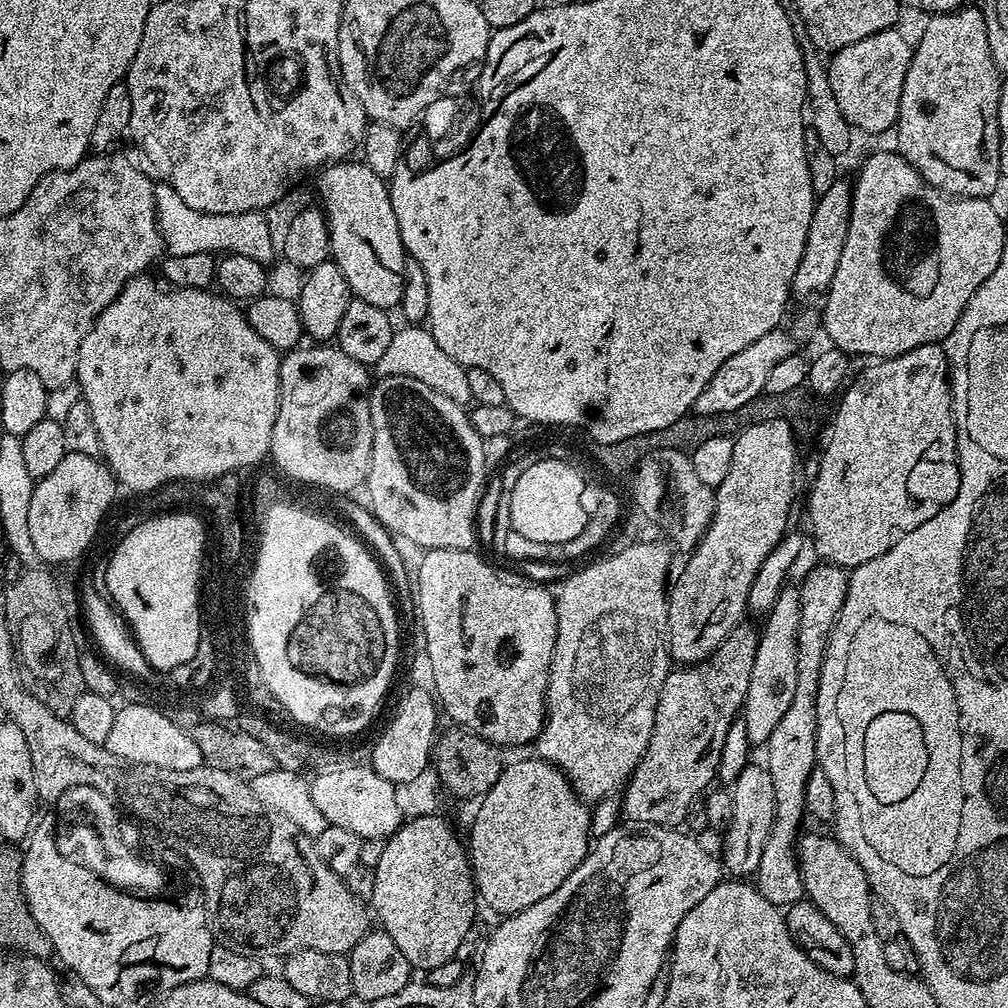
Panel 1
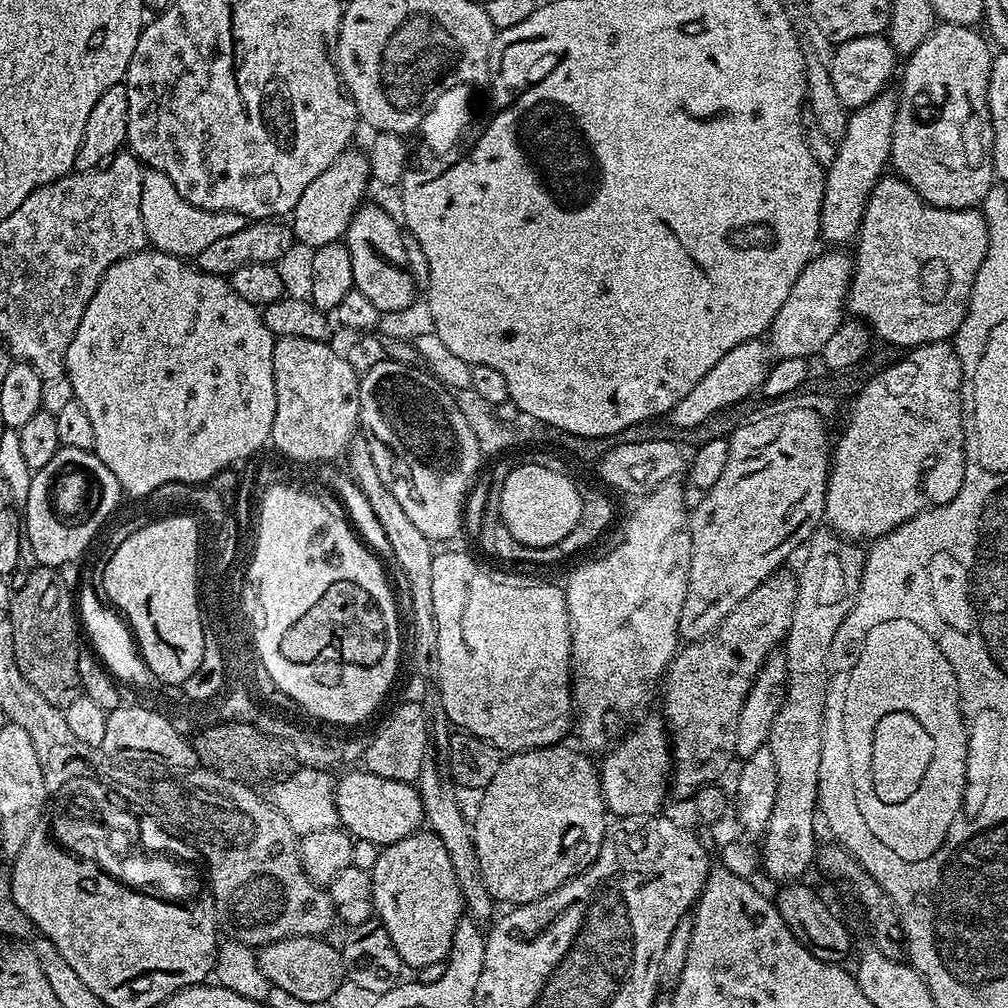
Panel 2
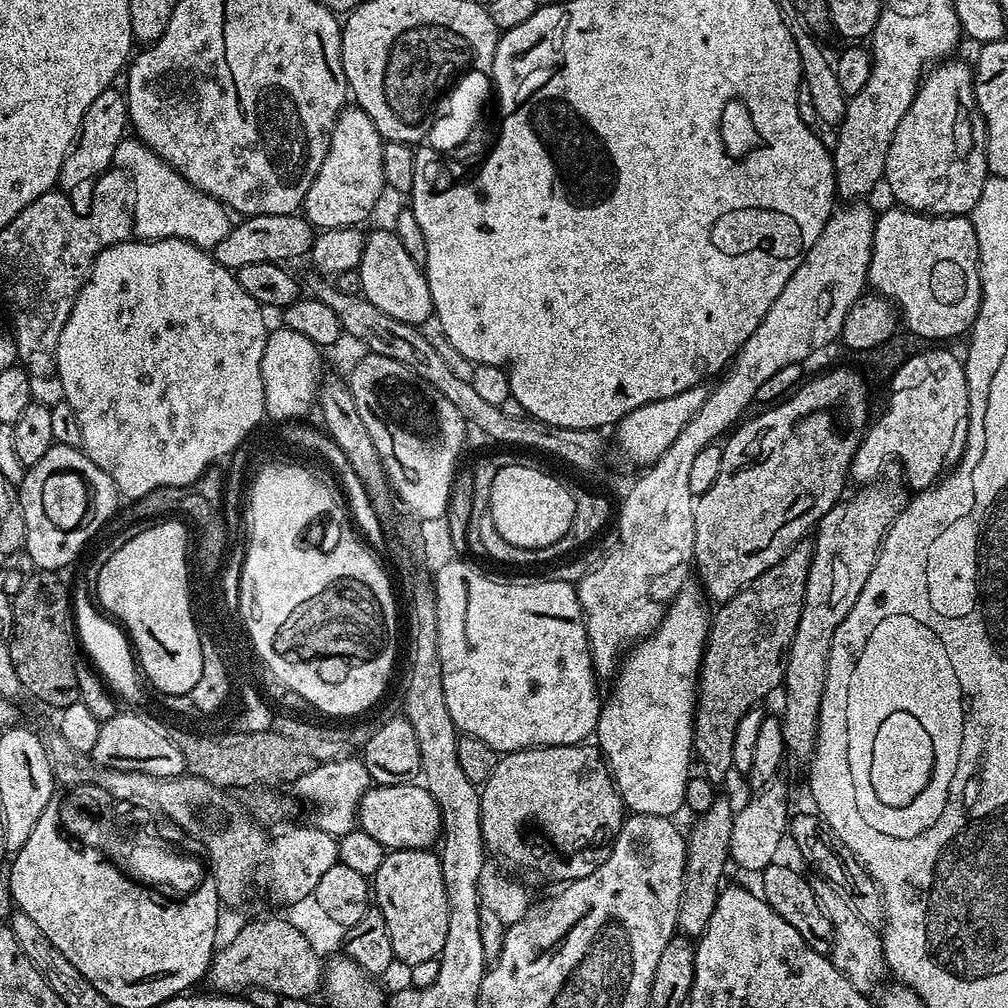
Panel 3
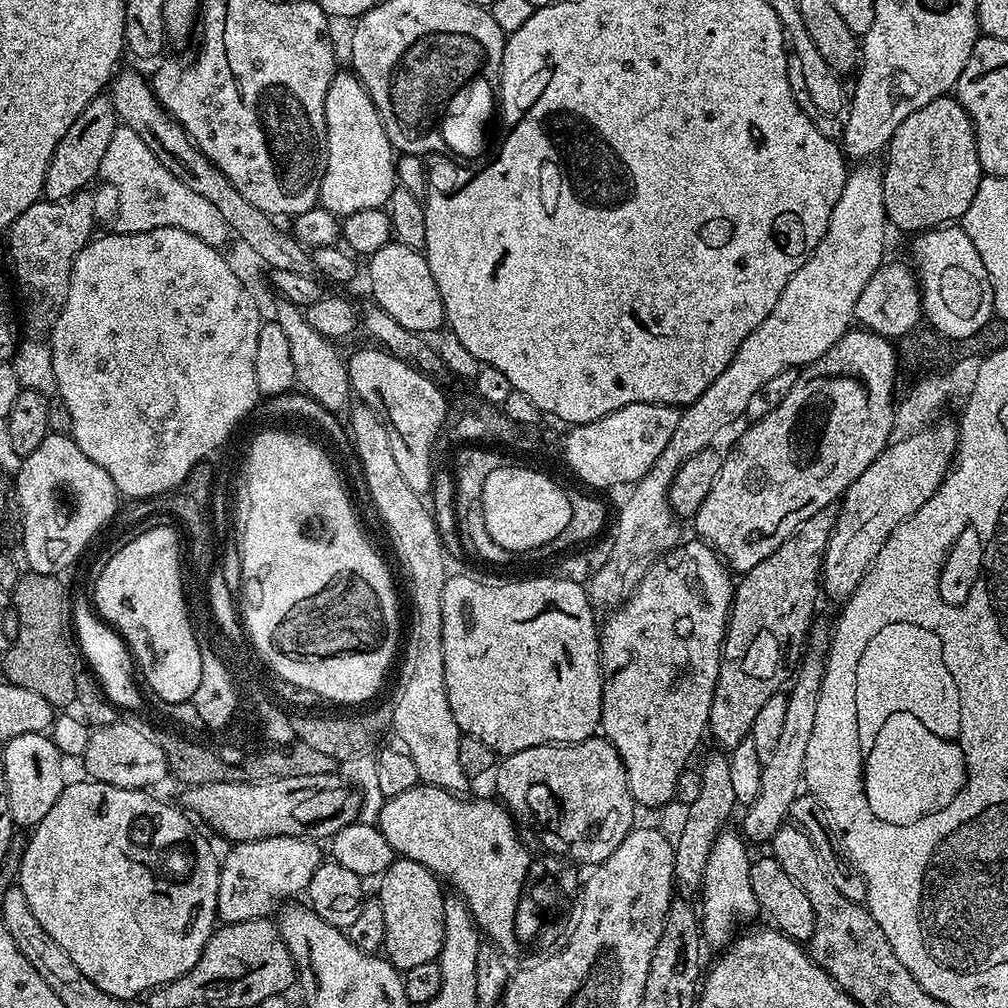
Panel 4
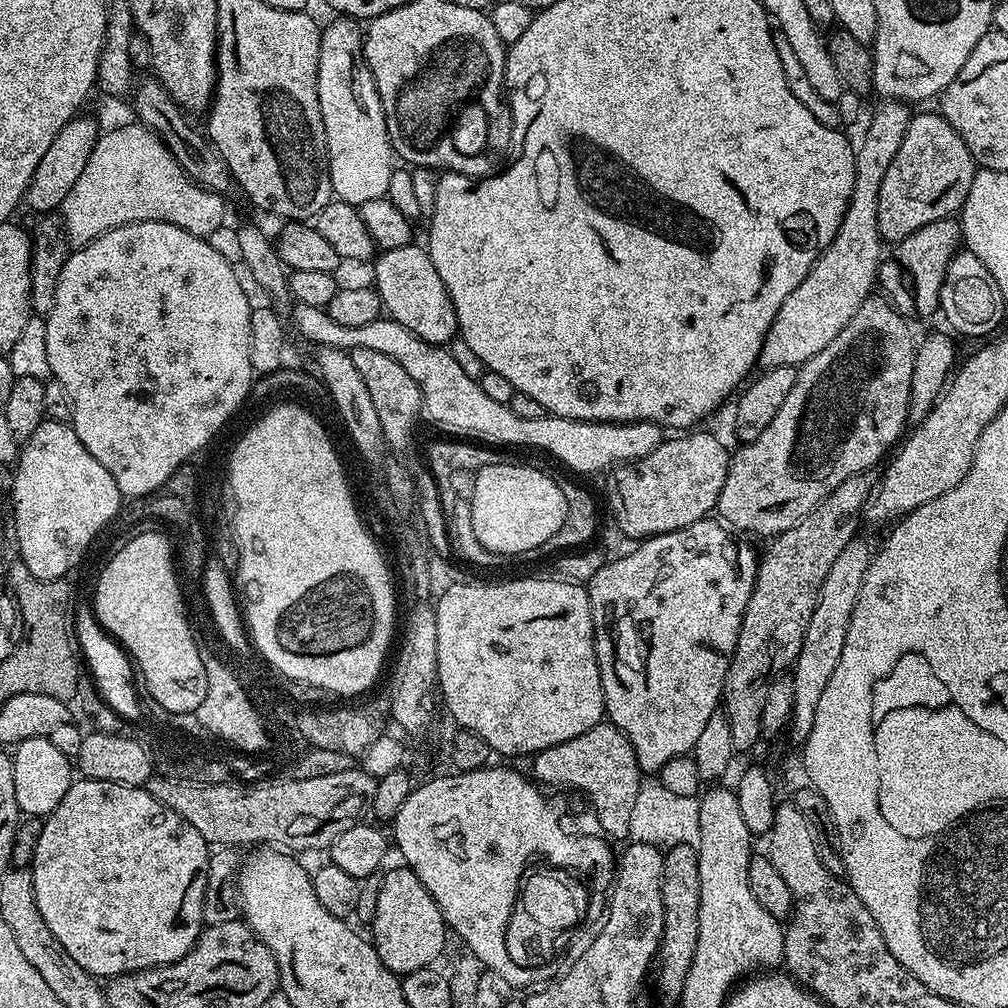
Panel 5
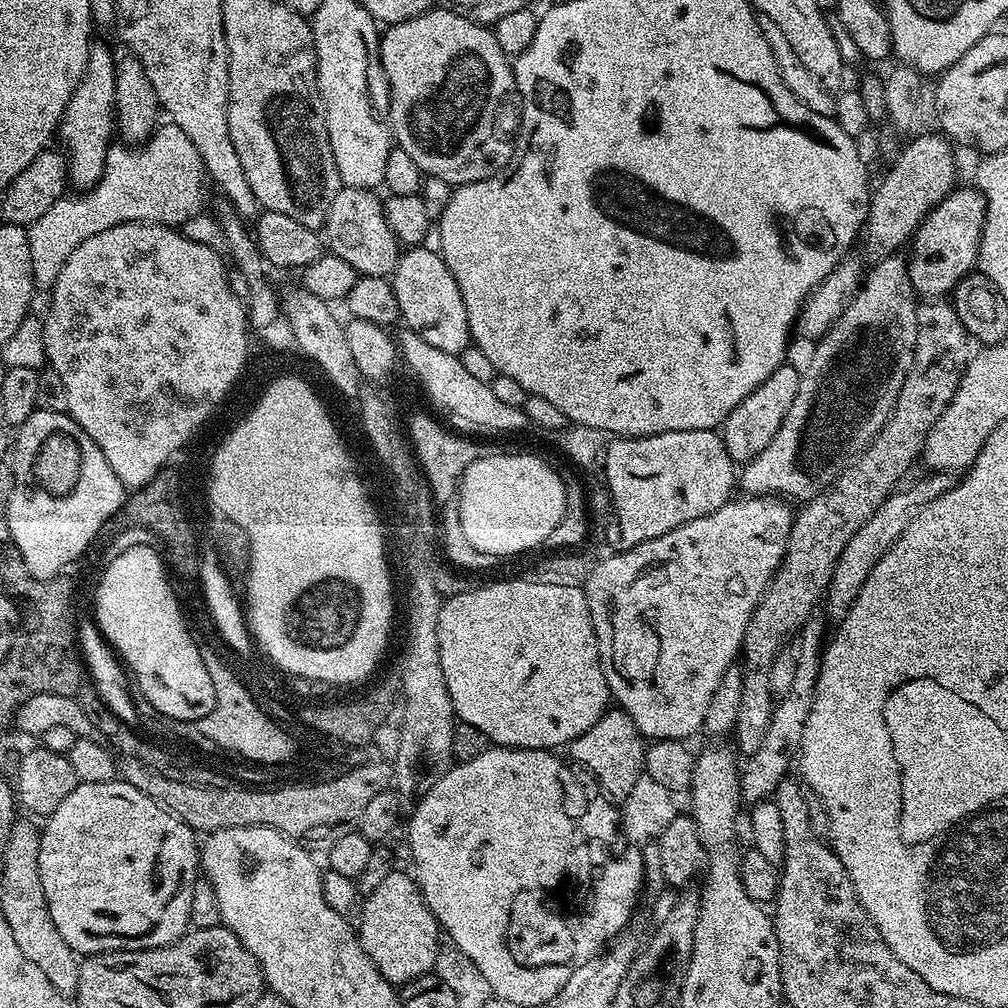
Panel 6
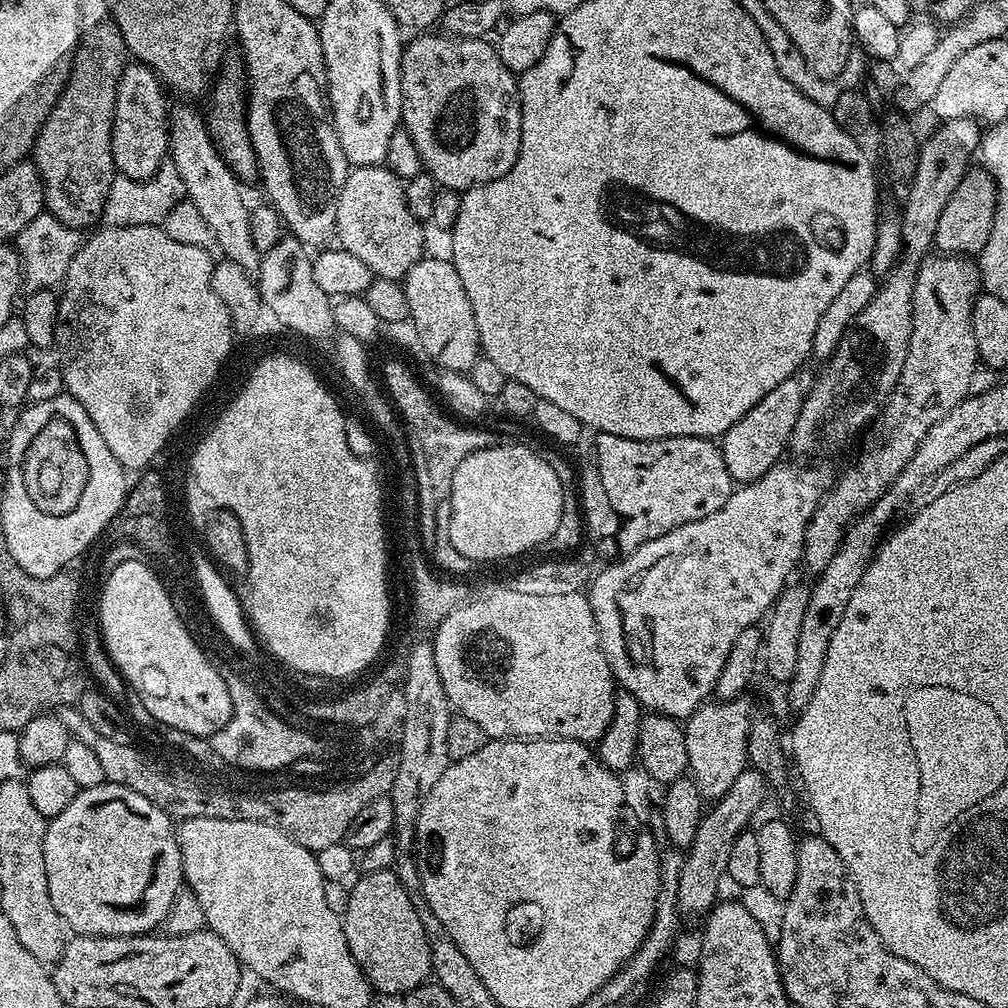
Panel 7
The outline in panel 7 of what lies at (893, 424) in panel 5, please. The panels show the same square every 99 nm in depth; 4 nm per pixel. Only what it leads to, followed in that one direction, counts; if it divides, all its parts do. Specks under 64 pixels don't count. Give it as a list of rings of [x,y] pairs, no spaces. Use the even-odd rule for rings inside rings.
[[[954,118],[943,121],[929,134],[928,140],[921,143],[916,176],[907,185],[908,197],[904,200],[904,209],[898,212],[901,224],[900,253],[892,268],[885,272],[879,281],[872,301],[864,307],[862,314],[852,319],[852,325],[842,334],[834,354],[823,361],[824,369],[817,374],[812,388],[810,384],[807,389],[802,410],[798,414],[798,422],[794,422],[790,441],[791,451],[796,451],[800,456],[828,456],[831,452],[838,451],[855,432],[863,433],[880,413],[884,401],[894,390],[902,374],[902,362],[906,362],[906,350],[912,329],[912,295],[920,264],[935,245],[938,218],[942,218],[942,210],[946,210],[946,202],[950,202],[950,194],[958,190],[958,182],[962,182],[962,178],[973,163],[981,139],[982,128],[977,121]]]

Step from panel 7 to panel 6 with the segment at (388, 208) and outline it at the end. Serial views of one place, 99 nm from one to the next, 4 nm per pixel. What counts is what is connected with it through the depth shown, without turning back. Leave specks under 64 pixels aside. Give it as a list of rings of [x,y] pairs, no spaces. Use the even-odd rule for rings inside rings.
[[[341,187],[340,193],[330,202],[330,214],[326,218],[322,229],[326,237],[326,248],[329,253],[350,262],[360,276],[387,276],[391,277],[402,255],[402,245],[390,230],[390,222],[386,222],[384,213],[384,200],[376,197],[377,193],[371,188],[345,188]]]

